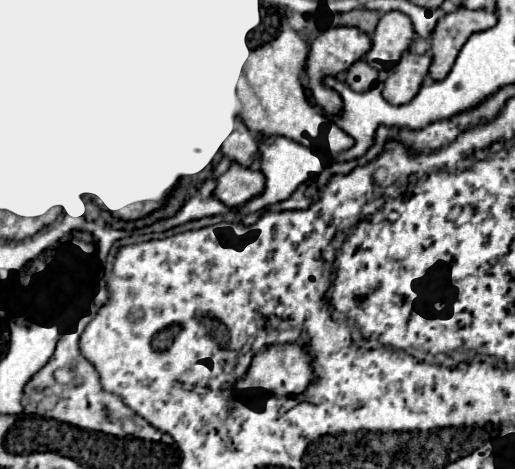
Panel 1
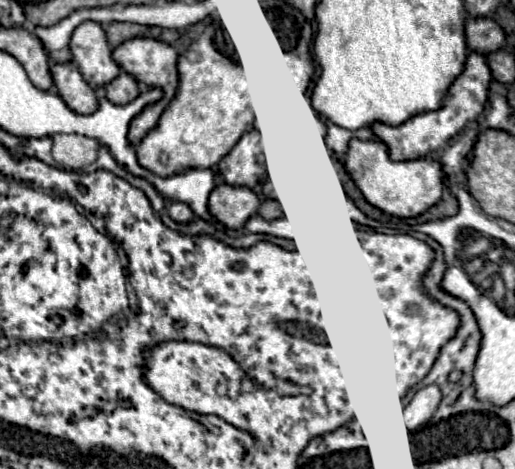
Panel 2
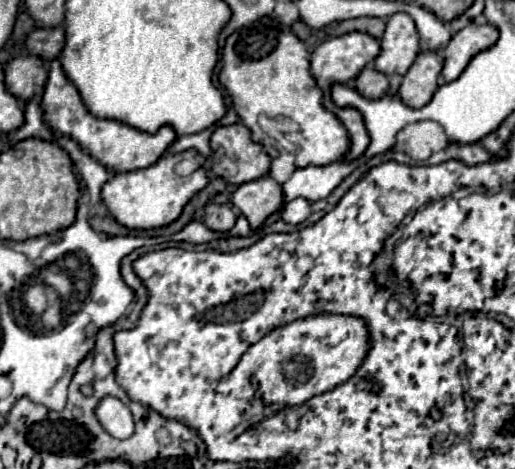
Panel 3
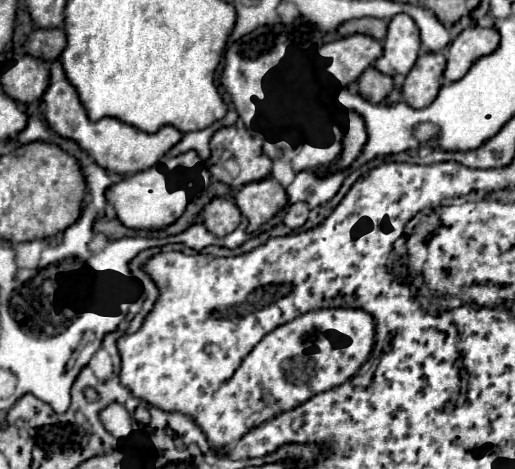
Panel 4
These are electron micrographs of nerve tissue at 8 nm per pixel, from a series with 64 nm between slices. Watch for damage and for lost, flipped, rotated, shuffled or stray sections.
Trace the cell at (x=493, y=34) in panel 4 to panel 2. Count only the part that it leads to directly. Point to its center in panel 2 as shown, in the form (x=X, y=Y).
(x=24, y=46)

